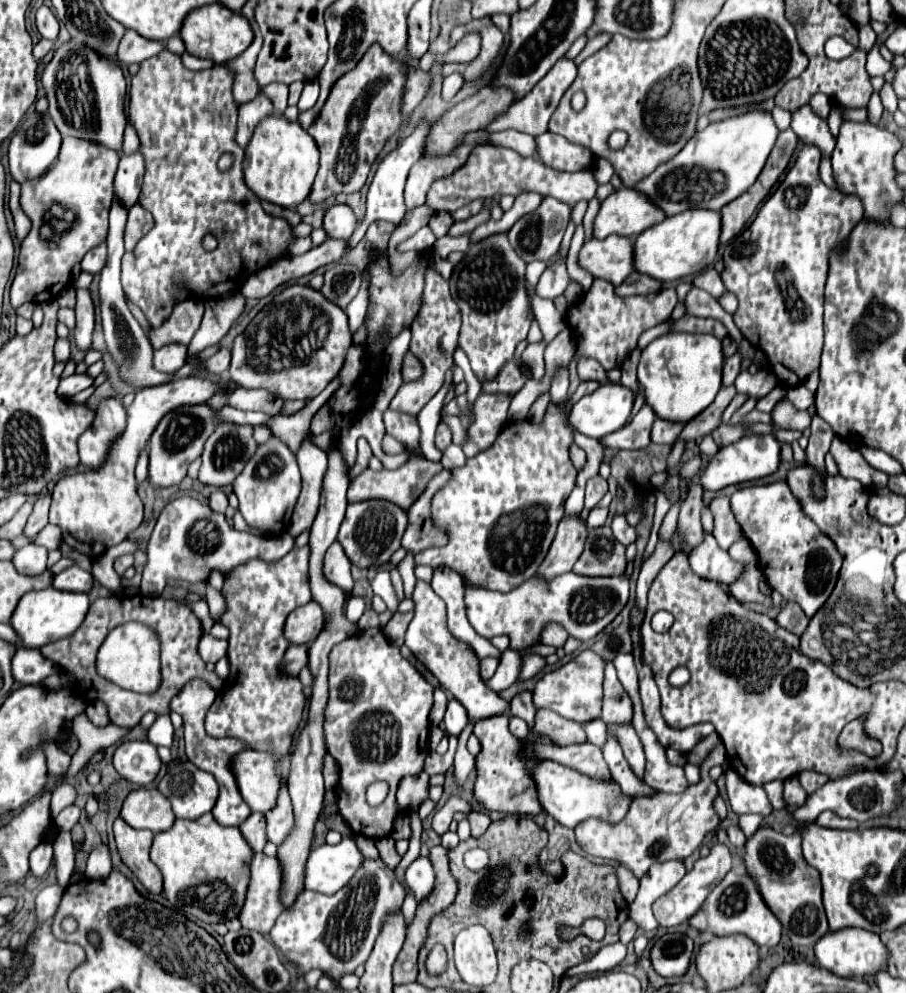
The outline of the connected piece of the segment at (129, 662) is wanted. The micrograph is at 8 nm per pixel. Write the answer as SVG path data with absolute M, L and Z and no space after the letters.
M131 621L131 623L123 623L123 625L115 627L99 648L96 670L99 675L127 691L155 693L161 685L159 637L157 637L155 629L151 629L149 625L143 625L139 621Z

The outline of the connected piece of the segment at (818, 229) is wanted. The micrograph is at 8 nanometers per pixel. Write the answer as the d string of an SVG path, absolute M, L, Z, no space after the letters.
M803 143L795 165L789 169L775 193L763 203L755 221L743 233L739 233L723 253L725 269L721 279L739 299L739 309L733 315L733 321L753 347L765 351L773 373L787 387L801 385L805 377L819 367L819 357L823 351L823 291L829 275L829 255L833 251L839 253L847 249L853 225L863 219L861 201L855 197L845 197L843 193L837 193L837 189L829 189L819 179L817 167L819 149Z

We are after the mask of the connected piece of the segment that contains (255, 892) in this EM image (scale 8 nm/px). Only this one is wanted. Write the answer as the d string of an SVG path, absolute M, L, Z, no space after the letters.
M255 853L251 857L251 881L245 905L239 913L243 927L255 929L259 933L271 931L275 917L279 917L283 911L283 905L279 901L279 887L281 867L277 865L277 857Z

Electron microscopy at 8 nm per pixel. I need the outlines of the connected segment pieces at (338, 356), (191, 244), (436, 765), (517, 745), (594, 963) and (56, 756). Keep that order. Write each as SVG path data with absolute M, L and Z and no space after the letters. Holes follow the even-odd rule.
M291 285L273 299L273 305L267 307L265 315L255 317L247 325L247 329L241 335L237 335L233 345L229 377L231 381L235 381L239 387L245 387L245 389L261 387L285 399L313 399L339 375L349 347L351 347L351 331L349 331L347 313L333 301L325 299L319 291L307 285ZM319 317L323 317L323 327L317 325ZM261 321L275 321L275 325L261 327Z
M167 49L157 57L143 61L139 73L131 79L129 125L139 133L139 151L145 153L147 165L139 205L153 215L155 227L135 245L133 251L123 255L121 283L125 295L143 311L151 327L159 327L169 317L177 305L177 291L181 287L189 289L189 293L195 293L193 297L199 299L237 293L251 273L261 269L269 259L283 255L287 241L291 239L287 221L267 215L259 199L249 193L245 185L241 171L243 149L235 143L239 107L235 105L229 89L229 85L233 85L231 79L233 77L229 77L229 71L223 65L213 65L205 71L189 71L183 67L181 57ZM225 153L233 155L233 165L229 171L219 171L217 161ZM207 233L219 233L219 245L215 251L205 251L201 245L201 239Z
M449 735L449 751L445 755L437 755L435 751L427 757L427 763L425 763L425 771L429 775L435 775L435 773L445 773L451 763L453 763L453 757L455 757L455 749L457 749L457 737L451 737Z
M493 715L475 723L473 731L483 751L477 755L477 781L475 797L485 805L487 811L501 811L511 815L539 815L541 805L537 805L537 791L533 789L529 769L535 761L521 761L521 741L515 739L505 723L505 715Z
M613 943L613 945L607 945L607 947L603 947L587 965L589 965L589 969L583 969L583 965L577 965L577 967L573 967L573 969L569 969L569 977L573 977L573 975L579 975L579 973L595 973L595 971L611 971L613 967L617 967L623 959L625 959L625 955L627 955L627 947L623 945L623 943Z
M45 743L45 753L47 753L47 767L49 767L49 775L51 777L61 777L67 773L69 765L71 765L71 757L57 749L55 743Z

